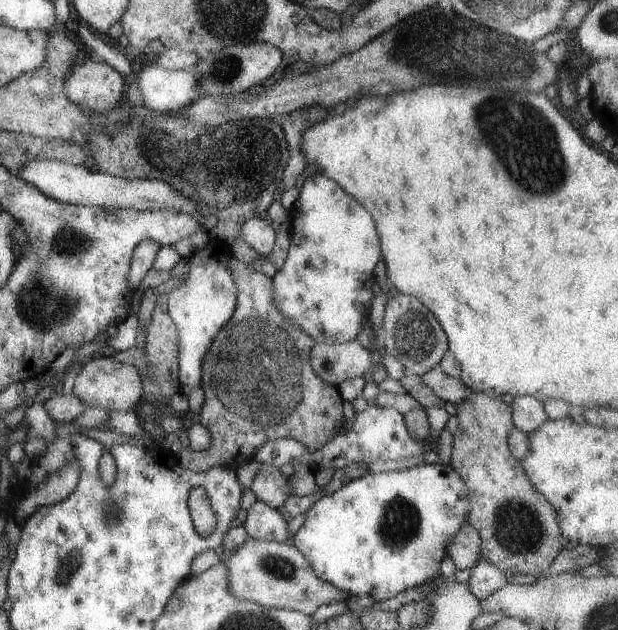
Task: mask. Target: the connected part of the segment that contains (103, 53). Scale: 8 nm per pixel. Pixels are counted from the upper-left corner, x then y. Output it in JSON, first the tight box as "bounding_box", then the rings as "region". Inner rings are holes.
{"bounding_box":[80,27,134,81],"region":[[[81,27],[80,36],[84,45],[88,49],[88,53],[94,61],[106,62],[110,67],[113,67],[124,79],[131,81],[134,73],[132,69],[131,60],[126,58],[120,51],[114,49],[110,45],[106,45],[102,39],[92,34],[88,28]]]}

